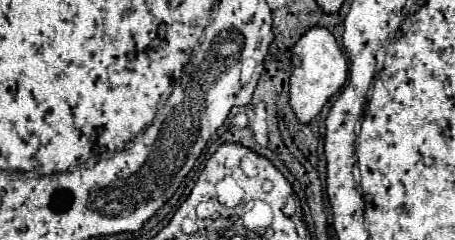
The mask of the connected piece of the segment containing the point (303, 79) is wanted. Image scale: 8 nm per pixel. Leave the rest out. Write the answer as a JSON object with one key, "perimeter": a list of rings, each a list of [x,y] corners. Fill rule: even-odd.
{"perimeter":[[[311,28],[307,30],[299,42],[293,46],[293,72],[289,78],[291,98],[289,104],[299,118],[301,124],[309,124],[325,106],[325,102],[341,90],[347,80],[347,60],[341,54],[337,40],[327,28]]]}

